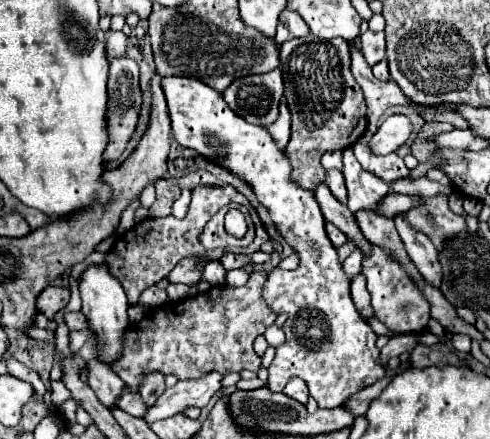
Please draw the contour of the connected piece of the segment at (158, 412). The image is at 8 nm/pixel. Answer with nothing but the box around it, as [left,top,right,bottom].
[152,382,220,420]

